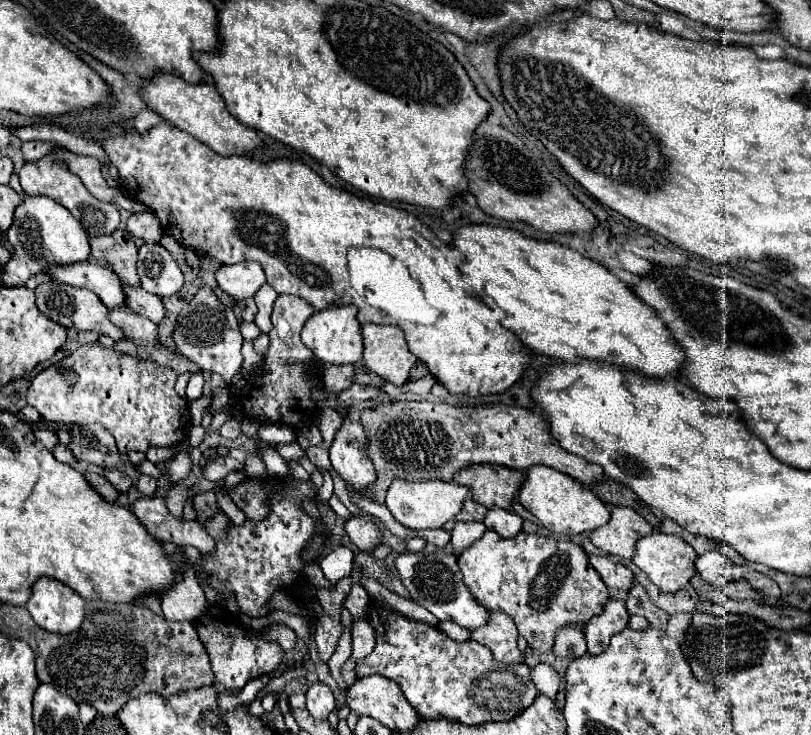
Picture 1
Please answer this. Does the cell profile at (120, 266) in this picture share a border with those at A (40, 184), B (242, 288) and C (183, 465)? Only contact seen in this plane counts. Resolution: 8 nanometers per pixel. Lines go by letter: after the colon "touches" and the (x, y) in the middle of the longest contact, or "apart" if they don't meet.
A: touches (103, 235)
B: apart
C: apart

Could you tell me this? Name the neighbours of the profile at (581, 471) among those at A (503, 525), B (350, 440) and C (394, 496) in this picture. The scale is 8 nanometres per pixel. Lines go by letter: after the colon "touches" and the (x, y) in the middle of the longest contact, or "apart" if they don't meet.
A: apart
B: touches (367, 457)
C: touches (412, 482)

